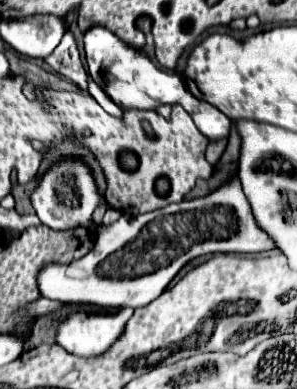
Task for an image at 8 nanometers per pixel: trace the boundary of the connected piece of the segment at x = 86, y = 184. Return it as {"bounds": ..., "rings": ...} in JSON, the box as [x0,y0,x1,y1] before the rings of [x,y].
{"bounds":[29,158,103,230],"rings":[[[63,158],[51,164],[51,168],[41,176],[29,198],[39,220],[55,230],[89,226],[93,210],[103,202],[103,196],[99,194],[99,188],[93,178],[93,170],[83,158]]]}

